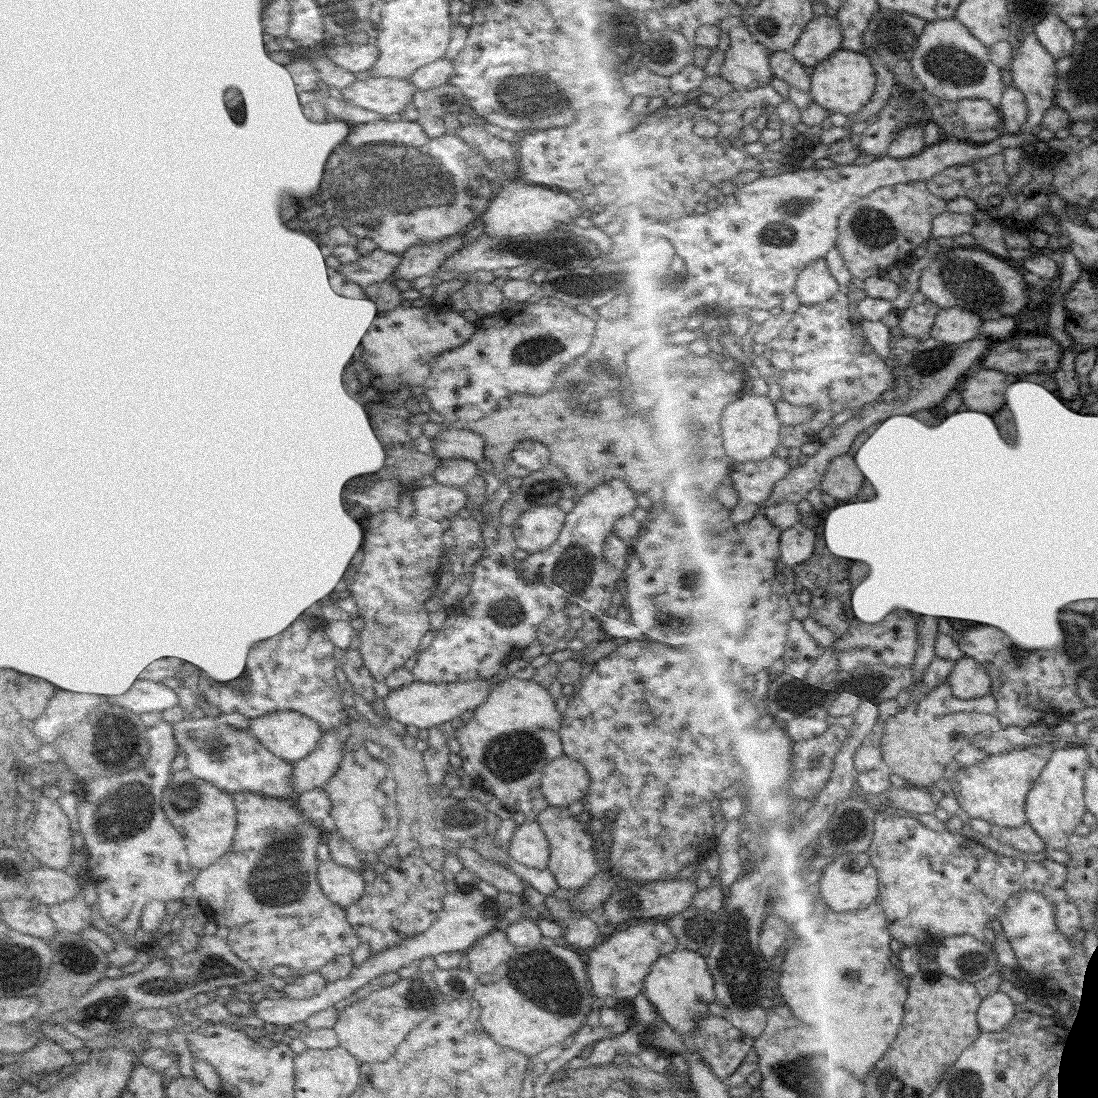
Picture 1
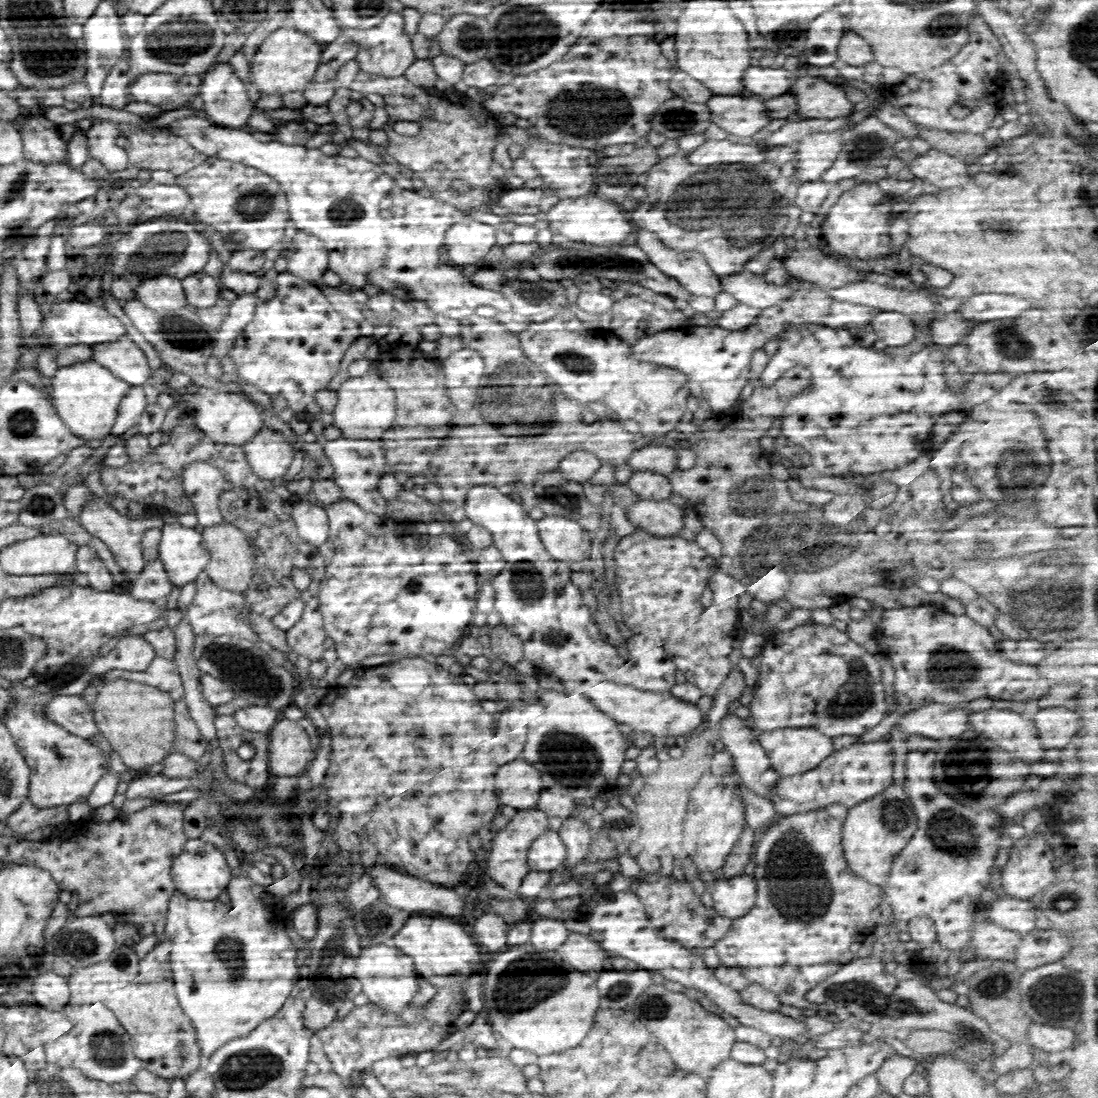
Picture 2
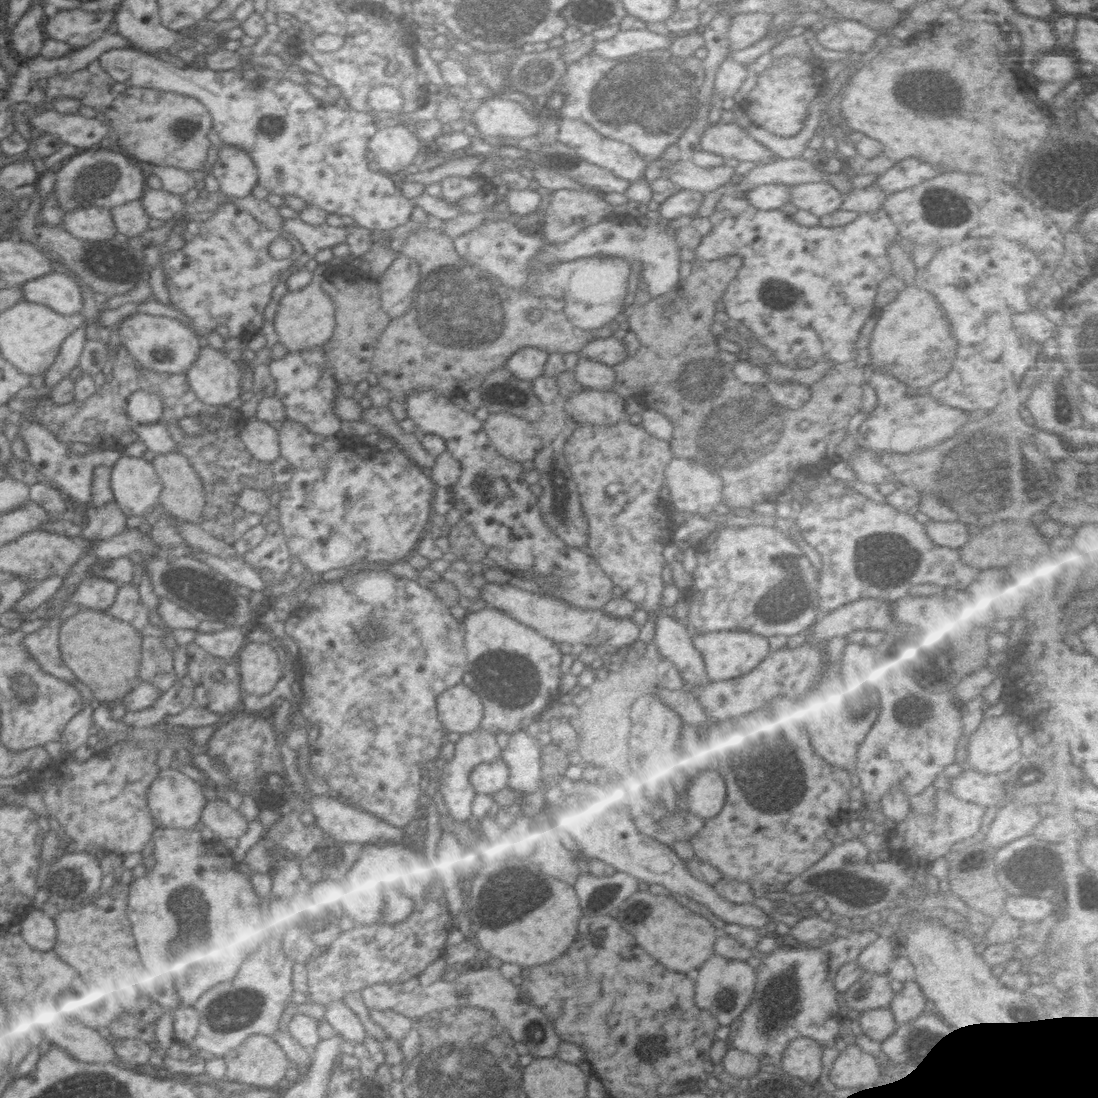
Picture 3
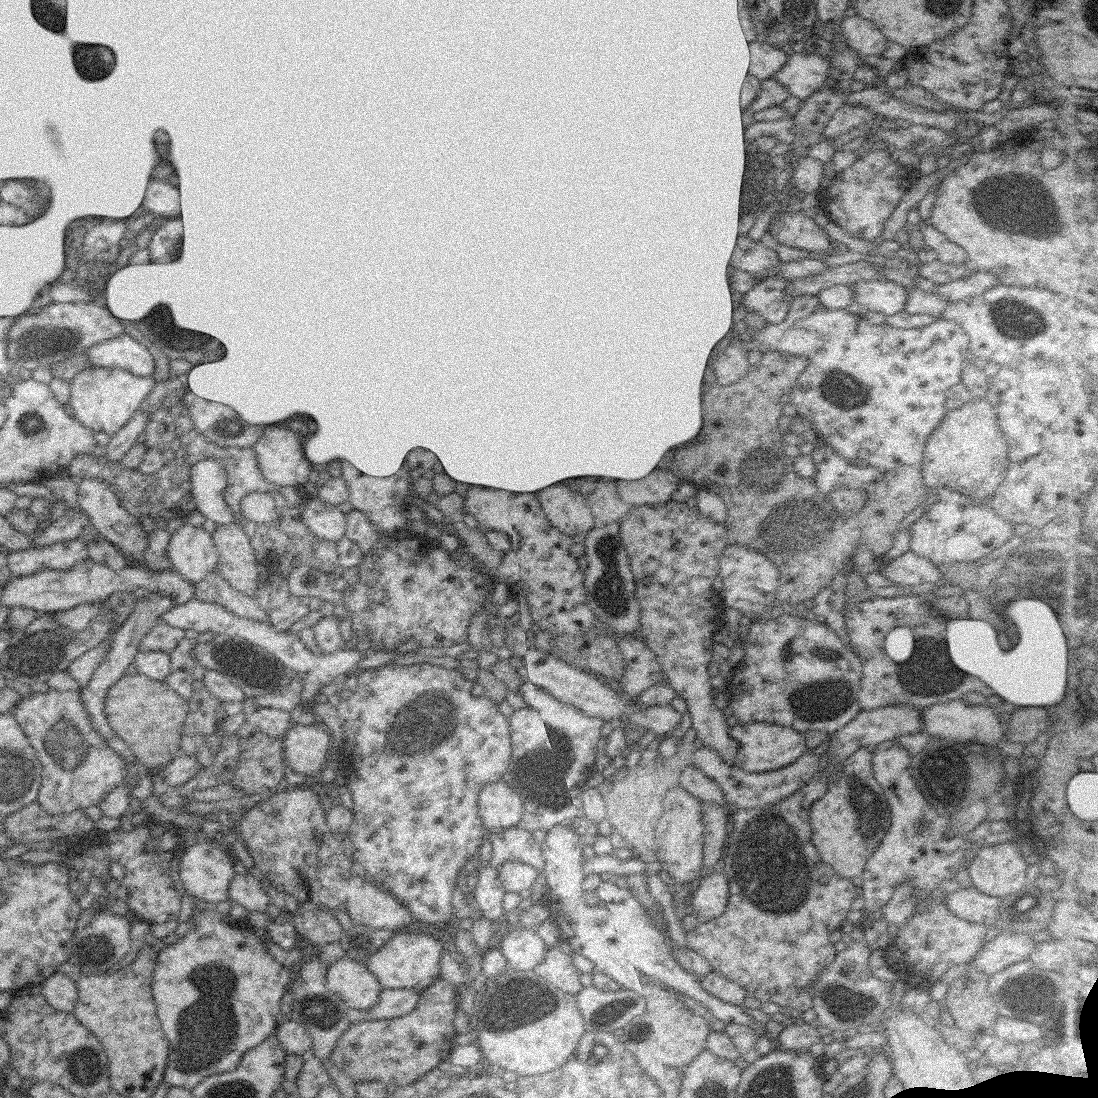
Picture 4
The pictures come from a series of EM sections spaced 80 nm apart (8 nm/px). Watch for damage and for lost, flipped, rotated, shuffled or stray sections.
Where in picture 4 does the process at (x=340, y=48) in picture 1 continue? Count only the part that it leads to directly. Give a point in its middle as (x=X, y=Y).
(x=760, y=59)

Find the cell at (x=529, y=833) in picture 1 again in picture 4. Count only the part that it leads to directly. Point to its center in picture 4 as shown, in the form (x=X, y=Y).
(x=515, y=877)

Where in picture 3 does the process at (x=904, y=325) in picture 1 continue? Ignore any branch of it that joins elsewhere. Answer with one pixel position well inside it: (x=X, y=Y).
(x=131, y=220)

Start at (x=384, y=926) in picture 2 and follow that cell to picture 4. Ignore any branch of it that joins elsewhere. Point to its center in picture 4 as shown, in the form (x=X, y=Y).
(x=360, y=944)

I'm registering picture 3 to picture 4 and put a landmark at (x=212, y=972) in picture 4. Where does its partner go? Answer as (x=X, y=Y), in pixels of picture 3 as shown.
(x=184, y=897)

